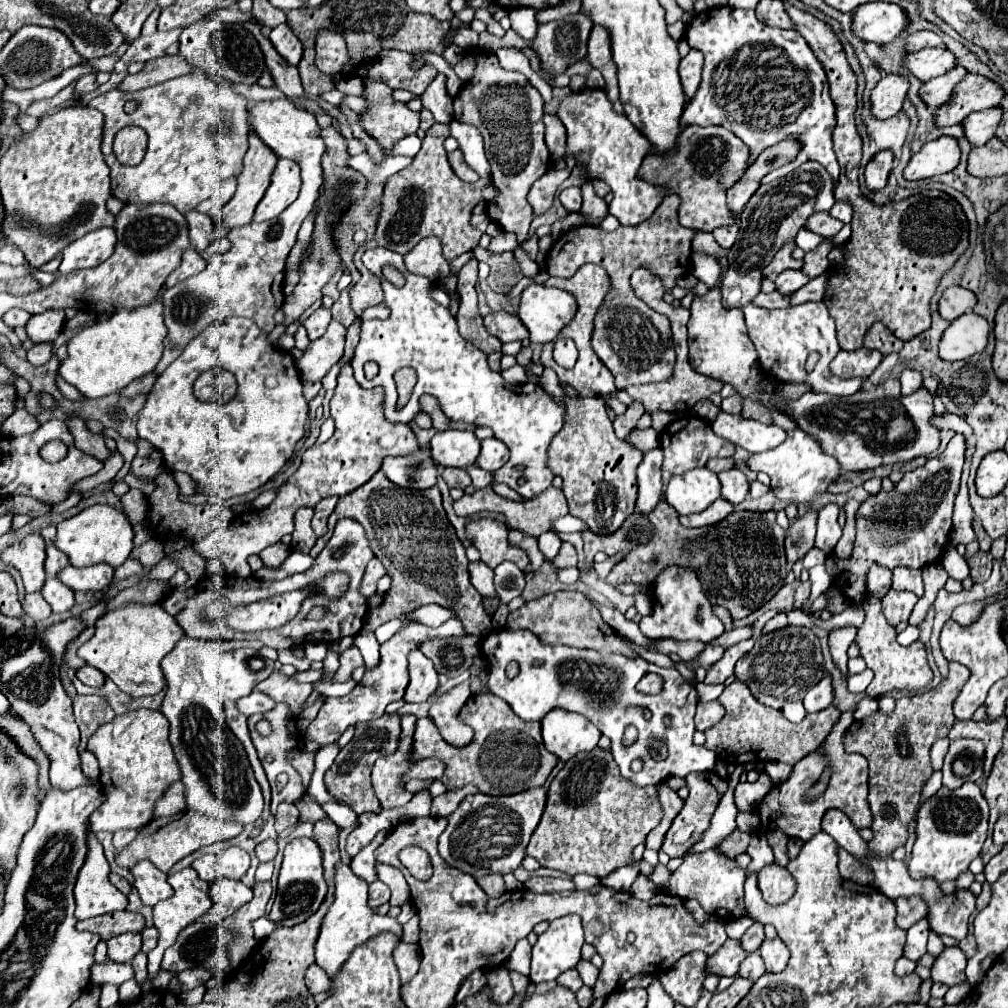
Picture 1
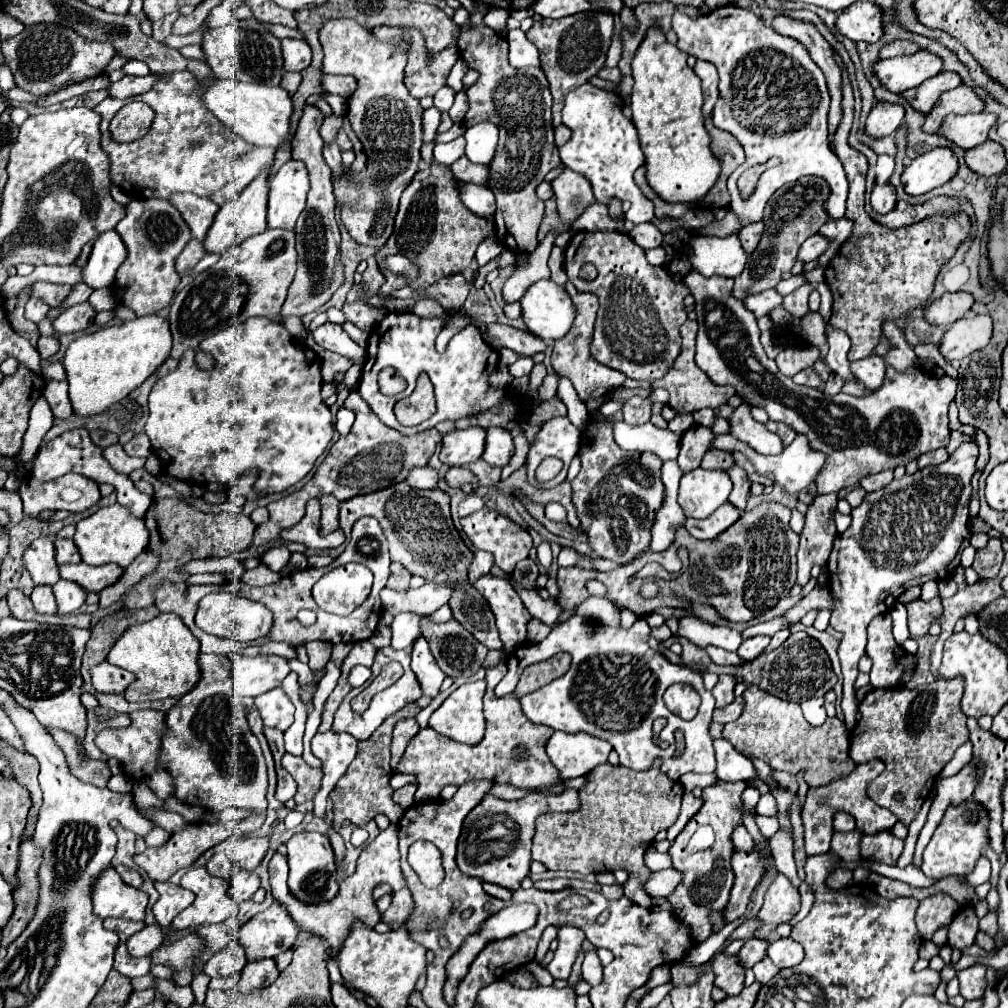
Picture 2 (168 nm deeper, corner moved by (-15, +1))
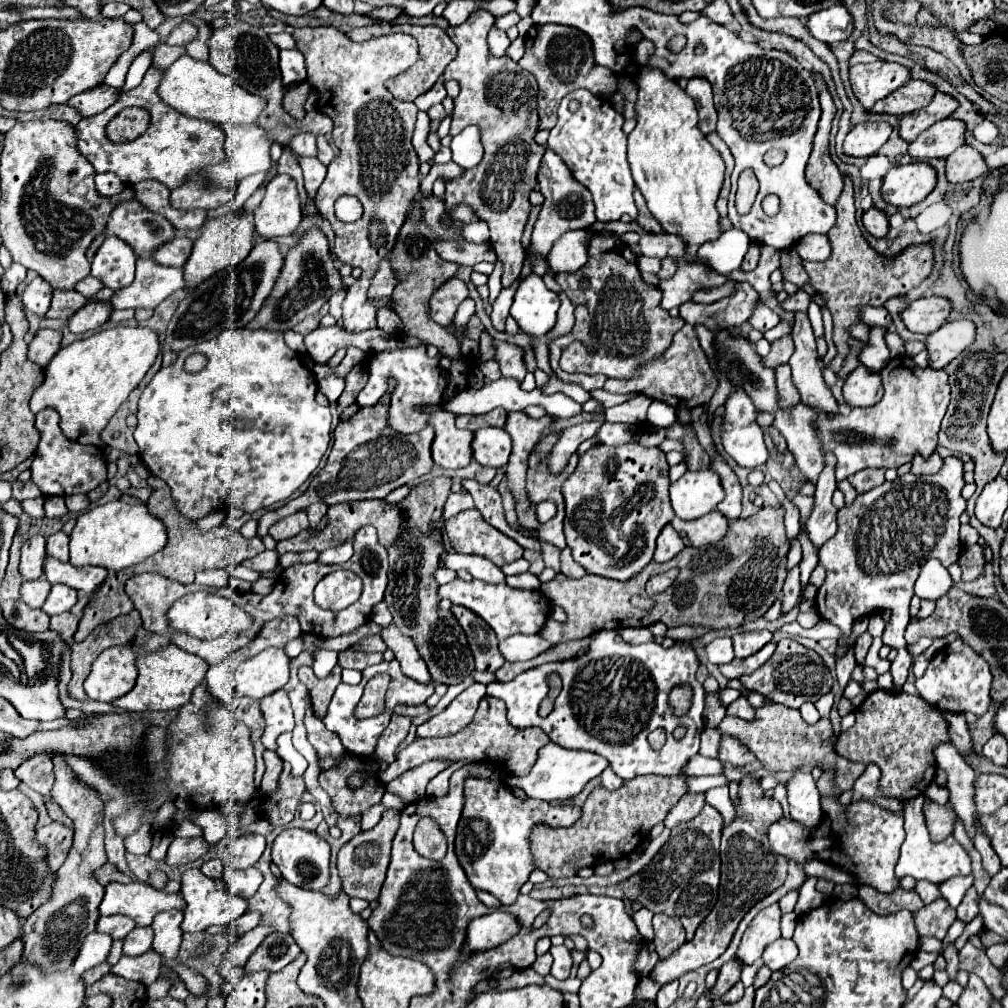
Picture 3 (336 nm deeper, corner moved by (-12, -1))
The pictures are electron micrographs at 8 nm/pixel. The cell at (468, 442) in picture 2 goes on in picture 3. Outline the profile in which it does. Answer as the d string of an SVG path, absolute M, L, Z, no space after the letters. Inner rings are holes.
M433 406L429 410L429 424L435 428L435 440L431 444L431 454L435 464L443 468L463 468L471 462L469 442L473 440L471 430L459 430L455 426L455 416Z

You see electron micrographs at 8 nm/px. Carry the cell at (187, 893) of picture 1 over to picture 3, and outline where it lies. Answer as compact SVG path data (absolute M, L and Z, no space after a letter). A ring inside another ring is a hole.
M185 870L181 878L181 894L187 902L185 908L185 918L181 922L183 932L201 932L207 930L209 926L227 926L239 916L245 914L247 910L247 900L241 896L229 896L225 892L225 882L223 880L213 880L201 874L199 870Z

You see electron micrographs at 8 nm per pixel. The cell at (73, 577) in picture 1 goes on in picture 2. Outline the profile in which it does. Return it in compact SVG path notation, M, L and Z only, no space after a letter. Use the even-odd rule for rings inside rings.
M84 562L64 564L64 566L60 566L60 576L64 580L80 584L86 592L100 592L100 590L116 584L120 580L120 576L124 574L124 568L120 568L116 564L102 564L102 566L90 566L90 568L84 568L84 566L88 566L88 564L84 564Z

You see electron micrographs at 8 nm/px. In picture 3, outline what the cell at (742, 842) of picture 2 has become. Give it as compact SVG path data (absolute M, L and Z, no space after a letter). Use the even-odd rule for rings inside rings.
M727 786L713 788L705 796L707 796L707 802L721 812L721 816L723 816L725 822L729 822L733 818L733 802L729 798L729 788Z

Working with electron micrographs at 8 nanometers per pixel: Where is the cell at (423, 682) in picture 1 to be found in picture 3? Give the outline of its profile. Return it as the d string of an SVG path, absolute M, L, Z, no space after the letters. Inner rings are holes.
M389 624L389 626L381 626L381 638L383 642L387 644L387 648L391 648L395 652L395 658L399 660L401 664L401 670L405 676L421 682L421 684L427 684L431 680L427 668L425 668L425 662L421 660L413 640L409 640L407 636L403 636L395 624Z

